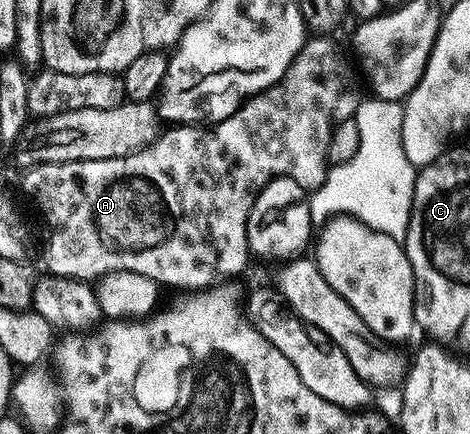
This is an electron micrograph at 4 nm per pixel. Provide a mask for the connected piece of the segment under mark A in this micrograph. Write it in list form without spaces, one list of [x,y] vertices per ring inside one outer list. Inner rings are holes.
[[[308,38],[305,39],[302,50],[294,58],[294,62],[290,62],[290,66],[286,70],[286,74],[281,80],[274,86],[270,86],[265,92],[260,92],[257,96],[249,96],[247,100],[241,104],[234,114],[230,114],[230,118],[226,118],[222,122],[213,124],[211,126],[172,126],[167,130],[169,132],[161,131],[157,135],[156,139],[152,143],[145,145],[144,148],[137,149],[136,152],[129,153],[128,156],[122,156],[120,158],[102,158],[101,160],[75,160],[74,162],[66,162],[65,164],[38,164],[35,168],[29,168],[23,173],[24,175],[24,192],[28,196],[33,196],[36,199],[38,207],[44,211],[44,216],[48,219],[48,224],[52,227],[52,233],[48,236],[48,249],[44,252],[44,260],[48,263],[46,266],[49,273],[53,273],[56,276],[68,276],[70,279],[82,280],[82,281],[93,281],[95,278],[103,276],[107,272],[117,272],[118,270],[126,270],[127,272],[133,272],[134,274],[142,274],[146,278],[156,281],[157,285],[164,286],[164,284],[170,284],[176,286],[182,290],[199,290],[201,288],[211,285],[213,282],[219,281],[221,278],[236,278],[240,271],[247,266],[248,260],[250,261],[250,253],[248,251],[248,235],[246,234],[246,226],[248,225],[248,219],[250,218],[250,210],[254,206],[254,202],[258,198],[258,194],[263,190],[264,187],[269,184],[271,180],[277,180],[279,176],[285,176],[290,178],[294,182],[298,182],[298,186],[302,186],[305,190],[315,190],[322,186],[322,182],[328,176],[329,163],[328,163],[328,147],[330,146],[330,134],[334,125],[342,120],[351,120],[356,115],[356,107],[359,106],[362,99],[362,93],[360,93],[361,81],[358,79],[357,69],[354,67],[353,61],[347,60],[344,57],[344,52],[339,48],[338,45],[332,41],[332,38]]]

